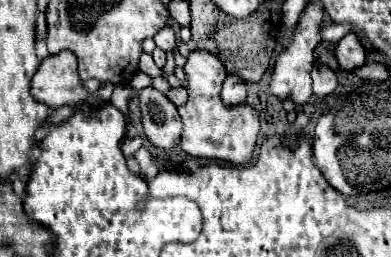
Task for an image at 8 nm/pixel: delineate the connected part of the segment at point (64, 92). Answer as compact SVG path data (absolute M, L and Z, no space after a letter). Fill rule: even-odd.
M72 51L48 55L32 77L32 95L36 101L42 101L52 109L62 105L78 105L84 101L88 91L82 89L76 67L78 61Z

